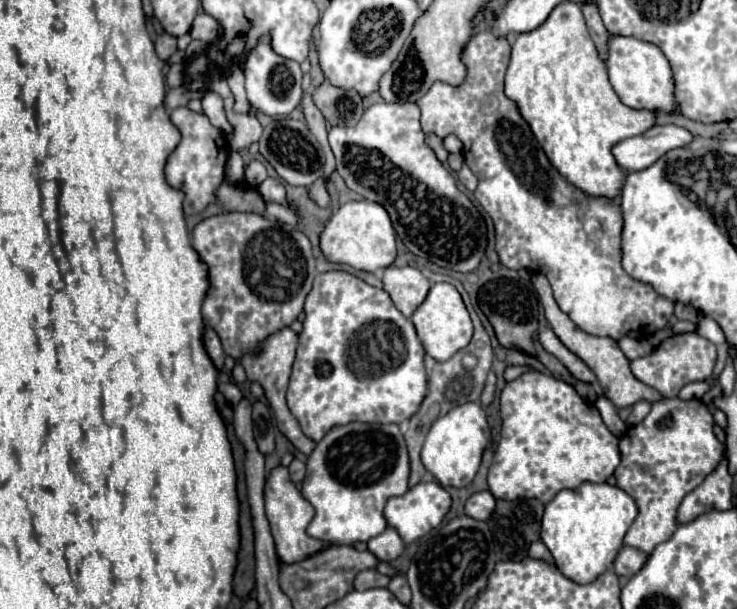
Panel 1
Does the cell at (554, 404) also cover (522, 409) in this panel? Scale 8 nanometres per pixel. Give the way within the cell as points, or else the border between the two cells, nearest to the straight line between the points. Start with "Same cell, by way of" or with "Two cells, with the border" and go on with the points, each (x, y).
Same cell, by way of (538, 408)

